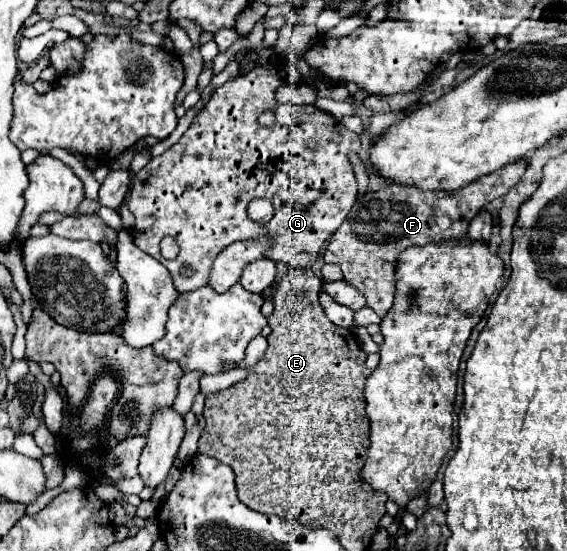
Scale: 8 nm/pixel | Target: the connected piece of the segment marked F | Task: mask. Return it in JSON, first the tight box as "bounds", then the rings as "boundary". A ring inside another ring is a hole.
{"bounds":[324,160,528,318],"boundary":[[[518,160],[516,164],[508,164],[508,168],[492,172],[492,176],[482,176],[480,180],[454,192],[422,190],[418,186],[404,184],[386,184],[378,190],[368,190],[352,206],[348,220],[344,220],[344,224],[332,234],[324,250],[324,262],[338,264],[344,272],[344,280],[362,292],[368,306],[382,318],[394,302],[400,252],[410,246],[464,240],[470,220],[486,204],[502,198],[510,188],[514,188],[526,168],[528,162]]]}

